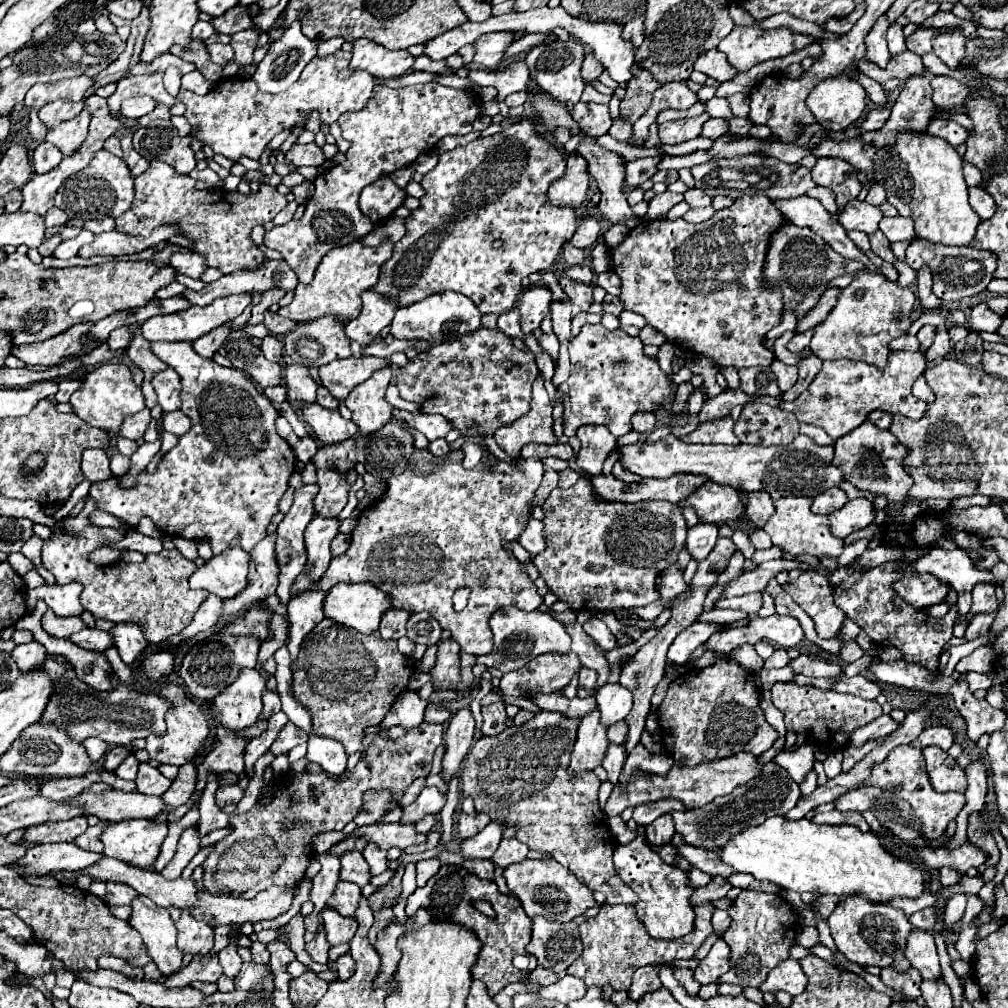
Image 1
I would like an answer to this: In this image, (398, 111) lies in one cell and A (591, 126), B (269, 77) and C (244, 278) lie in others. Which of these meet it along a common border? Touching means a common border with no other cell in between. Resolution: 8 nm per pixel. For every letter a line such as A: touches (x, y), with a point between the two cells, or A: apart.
A: apart
B: apart
C: touches (291, 268)

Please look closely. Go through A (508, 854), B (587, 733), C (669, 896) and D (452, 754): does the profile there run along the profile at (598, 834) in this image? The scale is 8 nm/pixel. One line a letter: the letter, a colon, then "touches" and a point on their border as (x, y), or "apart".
A: touches (522, 842)
B: touches (570, 754)
C: touches (621, 879)
D: touches (465, 756)

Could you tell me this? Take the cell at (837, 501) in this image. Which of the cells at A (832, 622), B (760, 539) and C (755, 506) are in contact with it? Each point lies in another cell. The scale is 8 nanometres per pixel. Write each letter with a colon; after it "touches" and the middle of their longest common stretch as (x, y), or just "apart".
A: apart
B: apart
C: apart

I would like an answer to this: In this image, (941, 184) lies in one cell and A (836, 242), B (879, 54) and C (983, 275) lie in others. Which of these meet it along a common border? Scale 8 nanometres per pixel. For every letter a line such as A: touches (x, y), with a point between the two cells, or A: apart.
A: apart
B: apart
C: touches (941, 243)

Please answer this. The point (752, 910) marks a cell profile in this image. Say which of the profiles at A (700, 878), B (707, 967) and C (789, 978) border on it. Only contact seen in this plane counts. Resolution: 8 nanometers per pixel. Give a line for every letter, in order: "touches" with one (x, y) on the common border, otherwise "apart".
A: apart
B: touches (729, 956)
C: touches (771, 970)

